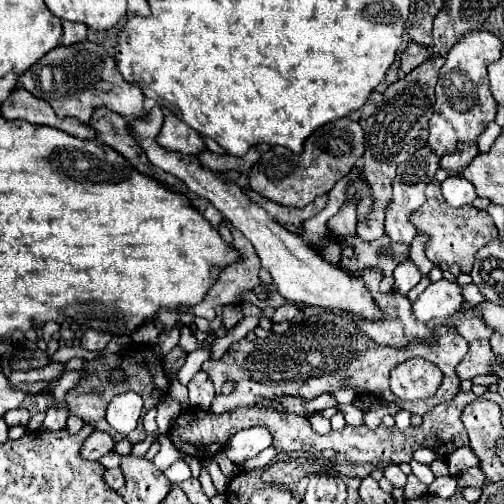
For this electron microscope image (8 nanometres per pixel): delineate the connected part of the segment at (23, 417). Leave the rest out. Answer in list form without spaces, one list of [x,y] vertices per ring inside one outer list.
[[[16,408],[16,410],[8,412],[8,414],[4,416],[4,420],[6,420],[10,426],[16,426],[16,424],[26,426],[28,420],[30,420],[30,416],[32,416],[32,414],[30,414],[26,408]]]

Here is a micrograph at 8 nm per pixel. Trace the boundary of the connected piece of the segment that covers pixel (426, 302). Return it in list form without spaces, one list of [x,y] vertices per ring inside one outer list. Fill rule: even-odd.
[[[446,278],[432,282],[412,304],[412,314],[420,316],[420,322],[428,322],[432,318],[440,316],[450,316],[460,308],[464,302],[460,284],[458,282],[448,282]]]

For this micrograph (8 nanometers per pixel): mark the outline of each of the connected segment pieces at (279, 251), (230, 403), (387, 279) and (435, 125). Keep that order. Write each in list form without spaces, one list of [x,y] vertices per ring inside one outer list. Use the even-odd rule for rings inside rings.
[[[154,106],[146,120],[132,122],[132,132],[136,132],[134,138],[144,146],[148,160],[154,166],[162,168],[164,172],[180,178],[188,186],[188,190],[194,192],[196,196],[210,200],[220,210],[220,214],[226,216],[234,224],[234,228],[238,228],[252,242],[252,246],[256,248],[256,254],[262,262],[262,268],[270,272],[276,290],[286,300],[296,302],[296,304],[304,302],[304,304],[312,304],[312,306],[326,306],[326,308],[334,308],[334,310],[352,310],[354,314],[360,314],[362,318],[368,318],[372,322],[382,320],[382,314],[374,306],[374,300],[370,298],[370,292],[366,290],[362,280],[350,278],[346,272],[340,272],[340,268],[334,268],[332,264],[328,264],[314,248],[304,244],[300,236],[282,228],[264,208],[260,208],[260,206],[252,208],[254,202],[240,190],[240,186],[236,186],[234,182],[228,182],[226,178],[222,178],[222,174],[202,168],[198,158],[170,152],[170,150],[164,150],[162,146],[158,146],[154,142],[154,138],[162,126],[162,120],[164,120],[162,108]]]
[[[326,314],[326,316],[300,316],[294,326],[290,326],[282,334],[270,334],[268,338],[258,338],[256,342],[238,340],[234,342],[228,352],[220,360],[206,360],[202,370],[212,378],[216,386],[216,396],[212,402],[212,412],[222,414],[226,410],[238,408],[238,406],[254,406],[256,396],[266,398],[278,398],[280,394],[292,394],[292,396],[304,396],[314,398],[322,392],[334,392],[340,386],[354,386],[358,394],[374,394],[376,398],[384,402],[398,402],[404,410],[410,410],[412,414],[426,414],[436,404],[442,404],[446,400],[452,400],[460,392],[460,378],[456,374],[458,362],[468,352],[468,342],[458,334],[452,332],[452,328],[434,328],[432,334],[436,340],[432,344],[408,344],[404,348],[392,348],[384,344],[376,344],[366,334],[362,334],[354,320]],[[420,356],[442,368],[446,386],[436,392],[436,396],[428,400],[400,400],[394,396],[394,392],[388,388],[388,376],[394,366],[400,362]],[[226,380],[236,380],[238,386],[232,394],[224,396],[220,392],[222,384]]]
[[[358,236],[350,238],[338,238],[342,244],[342,264],[350,270],[362,270],[368,266],[378,266],[384,270],[384,278],[380,282],[382,292],[390,292],[394,288],[394,276],[392,270],[398,262],[408,258],[408,246],[396,244],[388,240],[388,236],[382,236],[372,242],[362,242]]]
[[[474,32],[458,40],[458,44],[448,52],[446,64],[440,68],[436,84],[434,114],[430,118],[430,138],[428,146],[438,156],[454,152],[460,142],[476,142],[486,126],[496,118],[496,100],[490,92],[486,68],[496,62],[502,52],[502,42],[490,32]]]

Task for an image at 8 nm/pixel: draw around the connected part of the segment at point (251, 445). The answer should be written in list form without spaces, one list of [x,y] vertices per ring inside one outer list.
[[[254,426],[254,428],[236,432],[228,440],[224,452],[234,464],[240,464],[240,462],[254,458],[268,446],[272,446],[272,434],[268,434],[268,430],[264,426]]]

